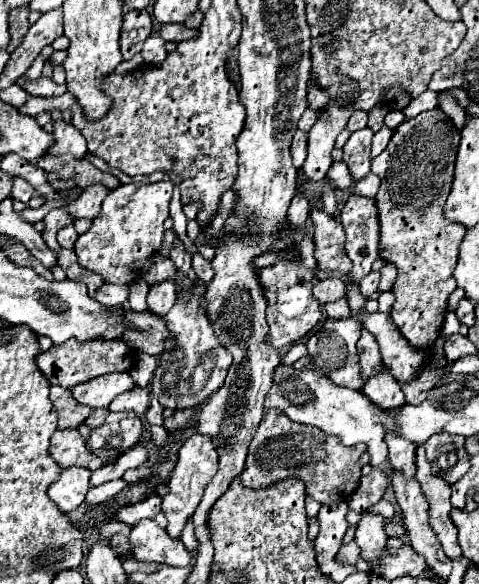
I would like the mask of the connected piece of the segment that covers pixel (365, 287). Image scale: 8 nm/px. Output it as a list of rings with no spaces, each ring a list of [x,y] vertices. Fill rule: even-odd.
[[[372,271],[364,277],[364,283],[360,283],[360,291],[364,291],[366,299],[378,289],[378,283],[380,283],[380,271]]]

